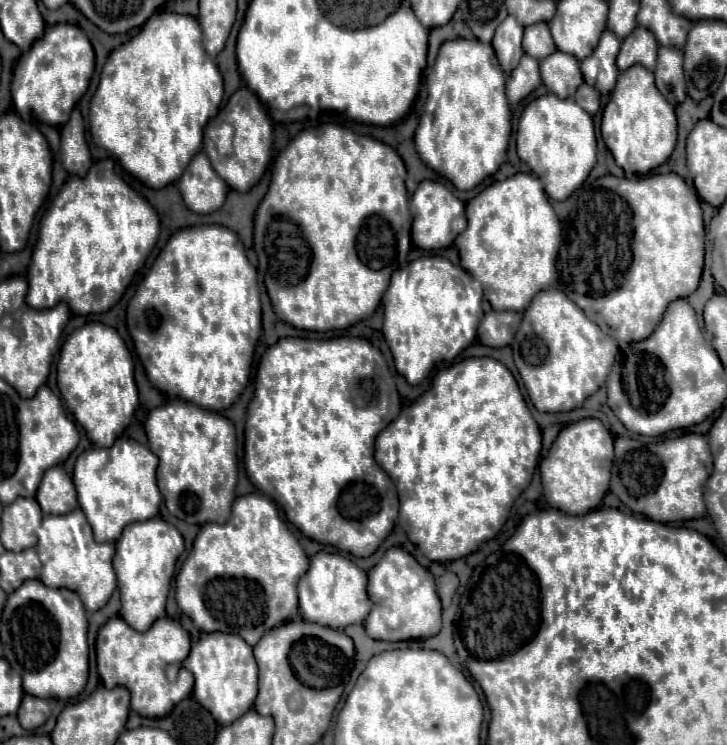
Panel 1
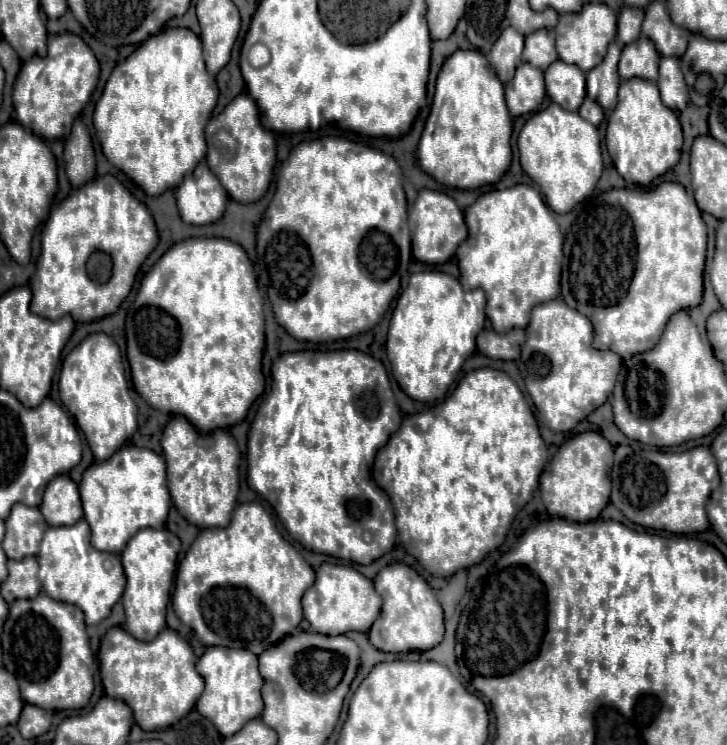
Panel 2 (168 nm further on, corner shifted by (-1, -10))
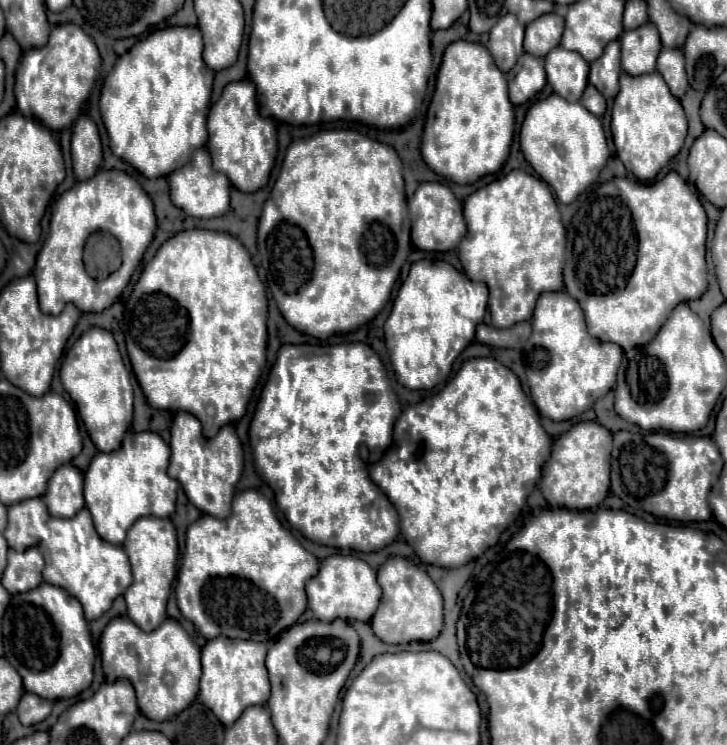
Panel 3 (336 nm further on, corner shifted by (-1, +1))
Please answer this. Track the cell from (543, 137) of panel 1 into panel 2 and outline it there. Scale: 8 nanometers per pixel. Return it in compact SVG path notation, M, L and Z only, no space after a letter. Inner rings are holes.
M550 104L546 110L536 112L528 118L528 122L524 124L524 128L518 136L518 150L520 150L520 164L522 164L524 172L540 186L548 206L558 214L566 214L576 204L586 200L594 192L596 182L602 176L604 164L602 164L600 136L598 136L596 126L586 122L578 112L568 112L568 110L560 108L558 104Z

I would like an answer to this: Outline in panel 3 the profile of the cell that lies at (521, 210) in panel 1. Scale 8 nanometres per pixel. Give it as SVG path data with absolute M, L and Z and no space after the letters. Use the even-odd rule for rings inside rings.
M510 171L504 179L492 181L490 185L474 191L464 201L467 233L458 245L458 257L468 279L482 281L488 286L488 310L492 315L492 325L496 329L512 327L518 321L532 317L534 301L542 291L560 291L562 267L564 267L564 245L566 231L560 221L560 211L550 187L536 175L524 171Z

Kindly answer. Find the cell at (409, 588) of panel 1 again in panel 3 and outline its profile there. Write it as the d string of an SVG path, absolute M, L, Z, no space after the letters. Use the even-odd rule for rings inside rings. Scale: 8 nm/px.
M390 557L378 569L378 585L382 587L380 607L370 625L384 643L398 645L410 641L432 641L442 631L442 595L426 571L406 557Z

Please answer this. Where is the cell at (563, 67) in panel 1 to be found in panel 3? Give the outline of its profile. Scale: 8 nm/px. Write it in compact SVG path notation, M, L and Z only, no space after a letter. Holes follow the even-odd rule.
M558 47L546 55L546 77L560 97L580 101L588 85L588 63L578 53Z

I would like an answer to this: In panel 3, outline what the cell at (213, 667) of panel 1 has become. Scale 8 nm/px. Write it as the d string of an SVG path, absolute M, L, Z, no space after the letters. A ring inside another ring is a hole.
M216 637L202 647L202 677L200 677L198 699L226 727L230 727L246 707L266 705L270 697L270 681L264 659L266 659L266 645L256 641Z

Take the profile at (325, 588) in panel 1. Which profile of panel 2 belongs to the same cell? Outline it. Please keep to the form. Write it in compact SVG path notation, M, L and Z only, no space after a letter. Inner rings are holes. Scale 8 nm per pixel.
M322 564L316 570L314 586L308 588L302 598L302 606L304 606L304 618L316 632L336 636L348 630L368 632L370 624L378 618L378 612L382 608L382 598L376 594L372 580L360 574L356 568L340 564Z

